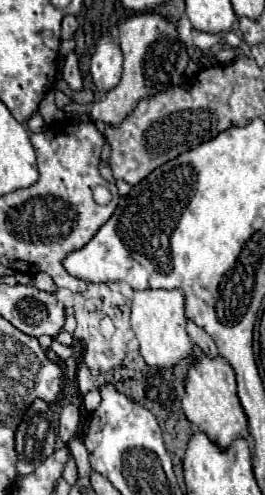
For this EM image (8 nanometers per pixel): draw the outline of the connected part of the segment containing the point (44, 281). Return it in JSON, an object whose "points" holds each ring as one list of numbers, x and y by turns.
{"points":[[40,272,40,274,36,274,32,278,32,286,40,288,44,292,56,292,56,284,52,282,52,276,50,274,44,274,44,272]]}

